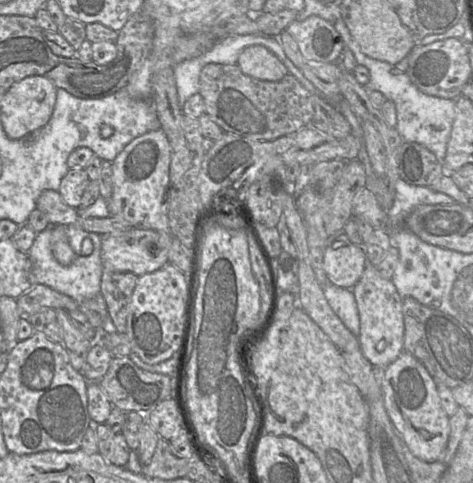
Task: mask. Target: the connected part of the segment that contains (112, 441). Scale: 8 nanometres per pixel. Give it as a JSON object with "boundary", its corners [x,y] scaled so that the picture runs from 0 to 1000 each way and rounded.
{"boundary":[[[224,876],[199,882],[207,915],[207,938],[226,957],[262,967],[271,957],[277,930],[268,921],[260,899],[239,894]]]}

